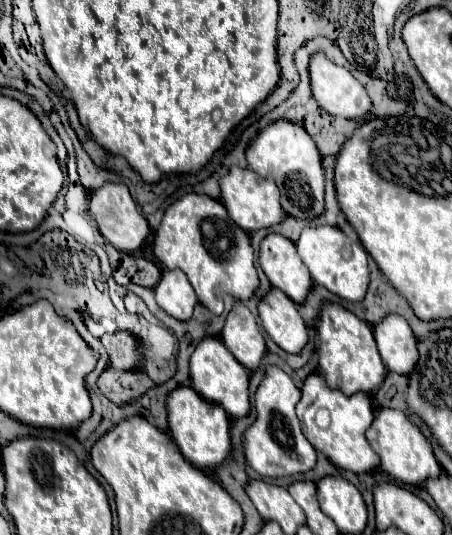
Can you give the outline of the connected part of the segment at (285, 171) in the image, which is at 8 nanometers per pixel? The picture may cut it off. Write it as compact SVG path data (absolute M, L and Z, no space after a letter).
M276 121L262 129L246 149L248 167L262 177L272 179L280 189L280 203L286 215L298 219L316 219L324 213L324 169L322 155L312 143L312 137L302 125L290 121Z

